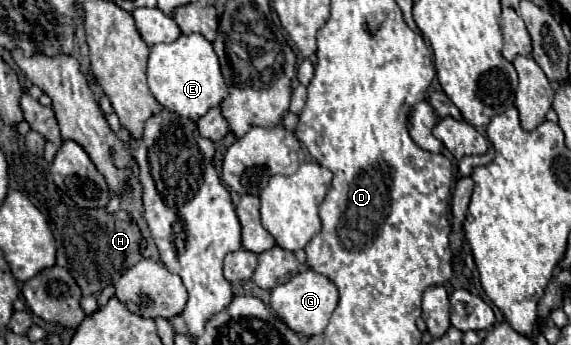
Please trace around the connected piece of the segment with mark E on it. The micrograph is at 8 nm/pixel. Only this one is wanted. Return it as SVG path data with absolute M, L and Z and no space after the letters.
M182 34L170 44L152 46L146 76L154 98L164 108L178 112L180 116L190 116L190 120L202 118L210 108L214 108L214 104L220 104L228 92L218 56L212 44L202 34Z

